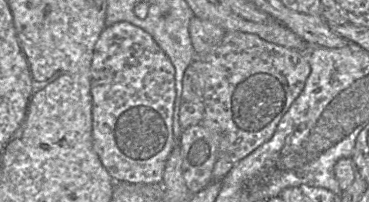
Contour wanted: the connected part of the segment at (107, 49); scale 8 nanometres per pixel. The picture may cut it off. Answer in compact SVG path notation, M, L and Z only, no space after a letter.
M131 23L106 26L94 47L90 87L93 149L113 180L161 184L167 159L177 145L173 134L175 69L168 56L147 32Z

